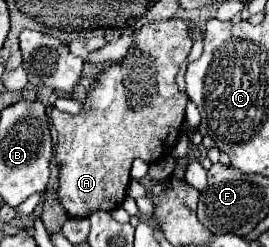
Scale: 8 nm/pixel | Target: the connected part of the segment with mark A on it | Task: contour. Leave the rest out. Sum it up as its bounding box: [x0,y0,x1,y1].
[50,19,192,217]

